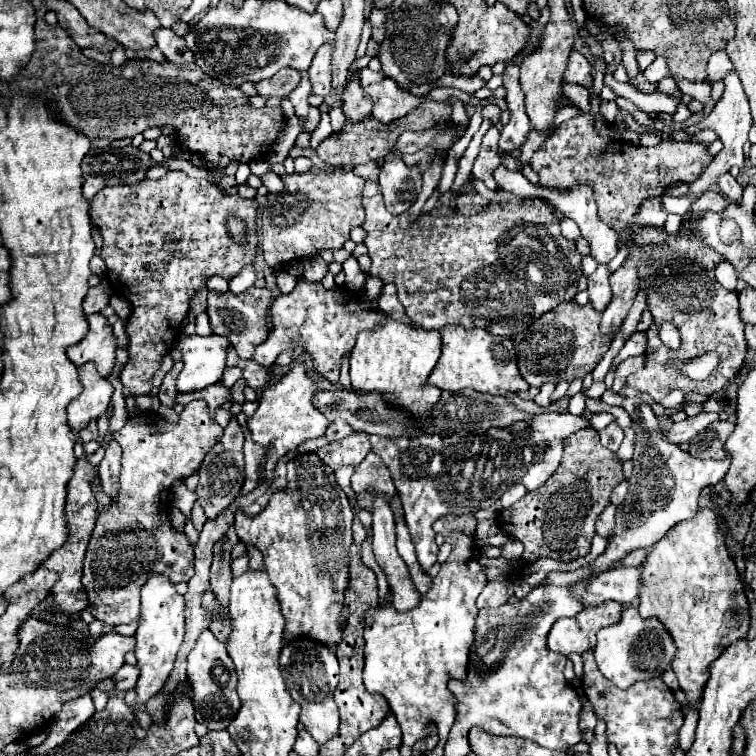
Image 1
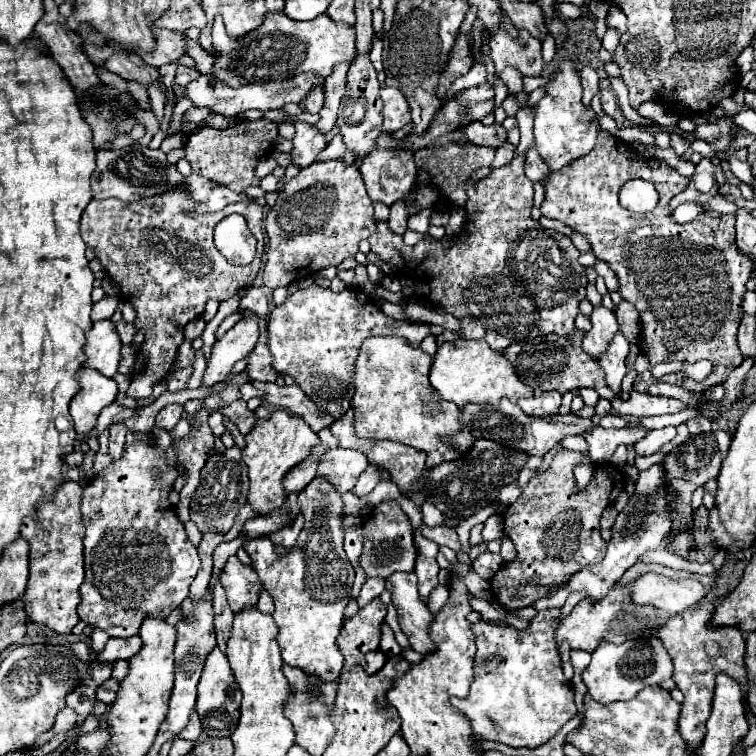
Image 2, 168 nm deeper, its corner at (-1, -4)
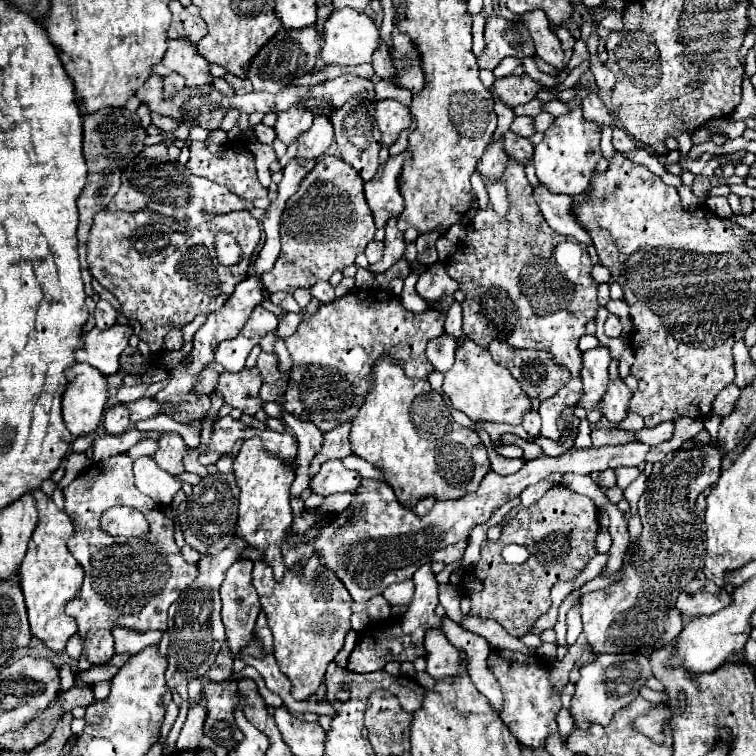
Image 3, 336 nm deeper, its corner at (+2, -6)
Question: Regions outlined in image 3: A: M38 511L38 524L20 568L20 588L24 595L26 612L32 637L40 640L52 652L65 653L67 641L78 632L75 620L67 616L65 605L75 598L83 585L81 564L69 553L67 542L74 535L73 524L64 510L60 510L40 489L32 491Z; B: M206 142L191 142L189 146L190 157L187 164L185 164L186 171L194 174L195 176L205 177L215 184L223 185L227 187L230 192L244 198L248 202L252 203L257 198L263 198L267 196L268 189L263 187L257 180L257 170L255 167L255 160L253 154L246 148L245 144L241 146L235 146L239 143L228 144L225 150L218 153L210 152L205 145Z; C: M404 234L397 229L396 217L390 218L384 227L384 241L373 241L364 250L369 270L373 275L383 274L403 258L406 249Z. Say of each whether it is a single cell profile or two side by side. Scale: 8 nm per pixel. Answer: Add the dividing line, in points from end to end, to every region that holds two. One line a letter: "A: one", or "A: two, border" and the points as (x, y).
A: one
B: one
C: two, border (384, 241), (382, 255), (377, 261), (369, 265)

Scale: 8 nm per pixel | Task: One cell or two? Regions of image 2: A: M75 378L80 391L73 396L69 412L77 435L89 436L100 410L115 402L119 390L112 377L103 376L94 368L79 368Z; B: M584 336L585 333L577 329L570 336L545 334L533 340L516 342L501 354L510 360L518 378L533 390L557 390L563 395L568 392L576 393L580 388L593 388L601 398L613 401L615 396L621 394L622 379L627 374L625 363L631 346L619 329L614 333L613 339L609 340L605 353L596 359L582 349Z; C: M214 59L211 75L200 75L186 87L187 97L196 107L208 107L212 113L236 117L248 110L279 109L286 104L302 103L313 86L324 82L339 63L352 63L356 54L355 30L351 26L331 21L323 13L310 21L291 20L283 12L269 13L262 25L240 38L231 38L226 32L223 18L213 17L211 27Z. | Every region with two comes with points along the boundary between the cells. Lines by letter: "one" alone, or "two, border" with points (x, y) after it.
A: one
B: two, border (597, 359), (597, 363), (602, 368), (606, 384), (616, 395)
C: two, border (210, 75), (234, 87), (246, 83), (284, 80), (301, 72), (315, 72), (323, 80)

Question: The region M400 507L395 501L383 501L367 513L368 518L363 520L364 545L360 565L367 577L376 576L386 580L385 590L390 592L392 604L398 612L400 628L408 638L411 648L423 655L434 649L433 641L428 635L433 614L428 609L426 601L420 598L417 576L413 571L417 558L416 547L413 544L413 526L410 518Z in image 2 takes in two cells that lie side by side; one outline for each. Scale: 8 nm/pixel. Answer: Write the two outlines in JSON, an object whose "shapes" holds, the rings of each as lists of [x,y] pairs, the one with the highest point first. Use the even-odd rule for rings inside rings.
{"shapes":[[[[395,501],[380,502],[370,510],[368,518],[363,520],[363,550],[360,565],[367,577],[382,577],[383,579],[394,572],[410,572],[414,570],[417,558],[416,547],[413,544],[413,526],[410,518],[401,510]]],[[[398,571],[385,580],[385,590],[390,592],[392,604],[398,612],[400,628],[408,638],[411,648],[422,655],[432,651],[434,644],[429,638],[428,627],[433,614],[426,601],[420,598],[416,573]]]]}

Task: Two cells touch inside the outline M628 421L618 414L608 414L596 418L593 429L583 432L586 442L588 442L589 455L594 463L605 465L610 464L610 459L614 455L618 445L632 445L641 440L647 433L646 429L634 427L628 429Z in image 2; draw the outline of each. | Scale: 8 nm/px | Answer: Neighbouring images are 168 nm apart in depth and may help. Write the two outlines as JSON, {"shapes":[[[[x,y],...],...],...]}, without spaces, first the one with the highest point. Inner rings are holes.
{"shapes":[[[[613,412],[606,416],[596,418],[596,424],[606,429],[622,429],[629,426],[628,421]]],[[[595,424],[593,429],[583,432],[586,442],[588,442],[589,455],[592,456],[594,463],[605,465],[610,464],[610,459],[614,455],[618,445],[632,445],[641,440],[647,431],[634,427],[632,430],[622,429],[606,429]]]]}

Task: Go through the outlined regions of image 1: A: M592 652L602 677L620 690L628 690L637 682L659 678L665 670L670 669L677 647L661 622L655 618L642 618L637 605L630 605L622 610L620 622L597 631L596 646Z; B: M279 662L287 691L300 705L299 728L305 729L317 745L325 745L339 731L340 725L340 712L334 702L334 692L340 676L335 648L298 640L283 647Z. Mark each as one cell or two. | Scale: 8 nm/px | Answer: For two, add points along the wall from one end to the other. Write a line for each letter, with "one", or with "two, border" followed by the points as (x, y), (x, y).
A: one
B: one

